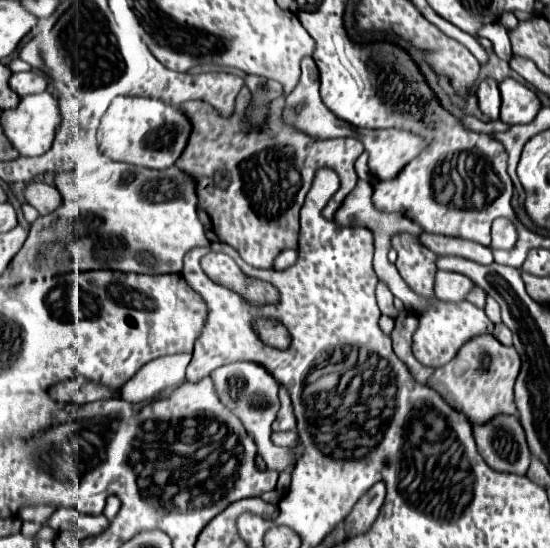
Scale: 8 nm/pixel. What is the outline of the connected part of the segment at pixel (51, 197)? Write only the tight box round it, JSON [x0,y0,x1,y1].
[23,182,59,214]

